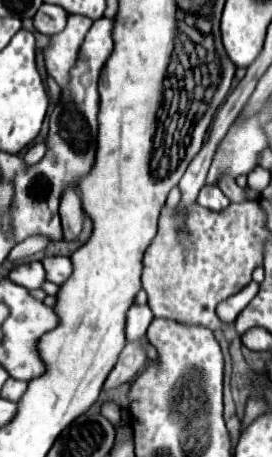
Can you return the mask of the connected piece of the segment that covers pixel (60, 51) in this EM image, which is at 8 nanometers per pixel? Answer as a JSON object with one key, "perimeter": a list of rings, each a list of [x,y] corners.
{"perimeter":[[[68,16],[66,28],[60,34],[54,34],[50,46],[44,48],[48,74],[58,82],[58,86],[66,86],[68,72],[74,66],[78,48],[90,26],[92,20],[86,16]]]}

